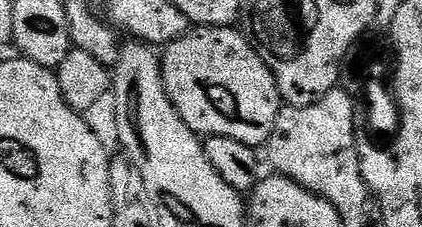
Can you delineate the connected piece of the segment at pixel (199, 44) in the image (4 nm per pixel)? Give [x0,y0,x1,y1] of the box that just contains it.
[161,26,282,148]

